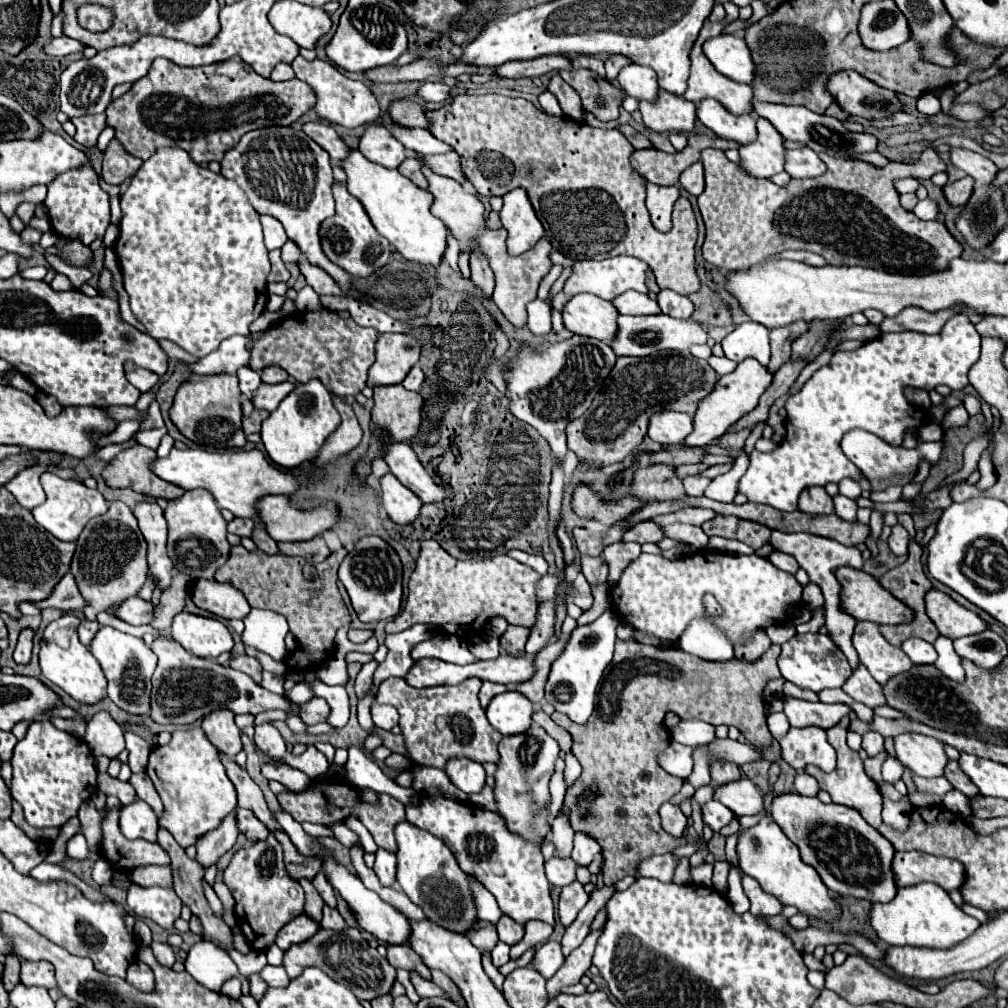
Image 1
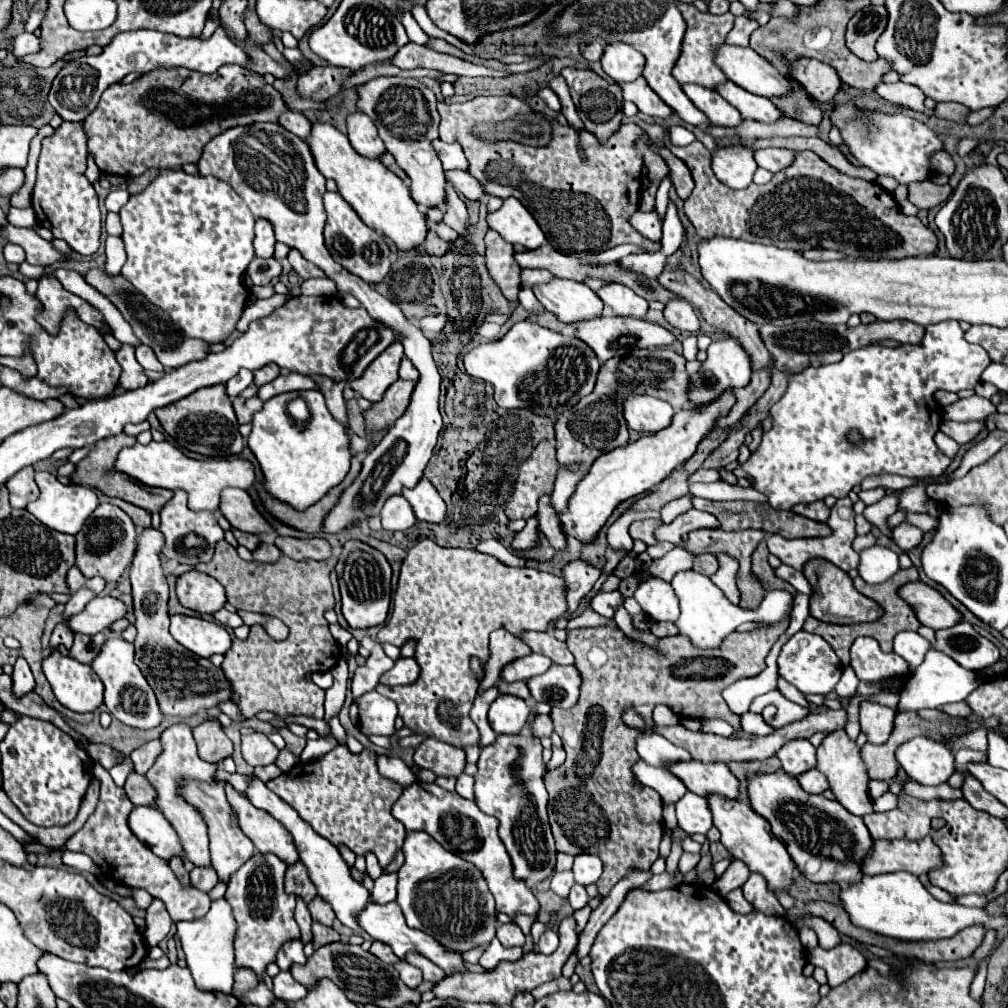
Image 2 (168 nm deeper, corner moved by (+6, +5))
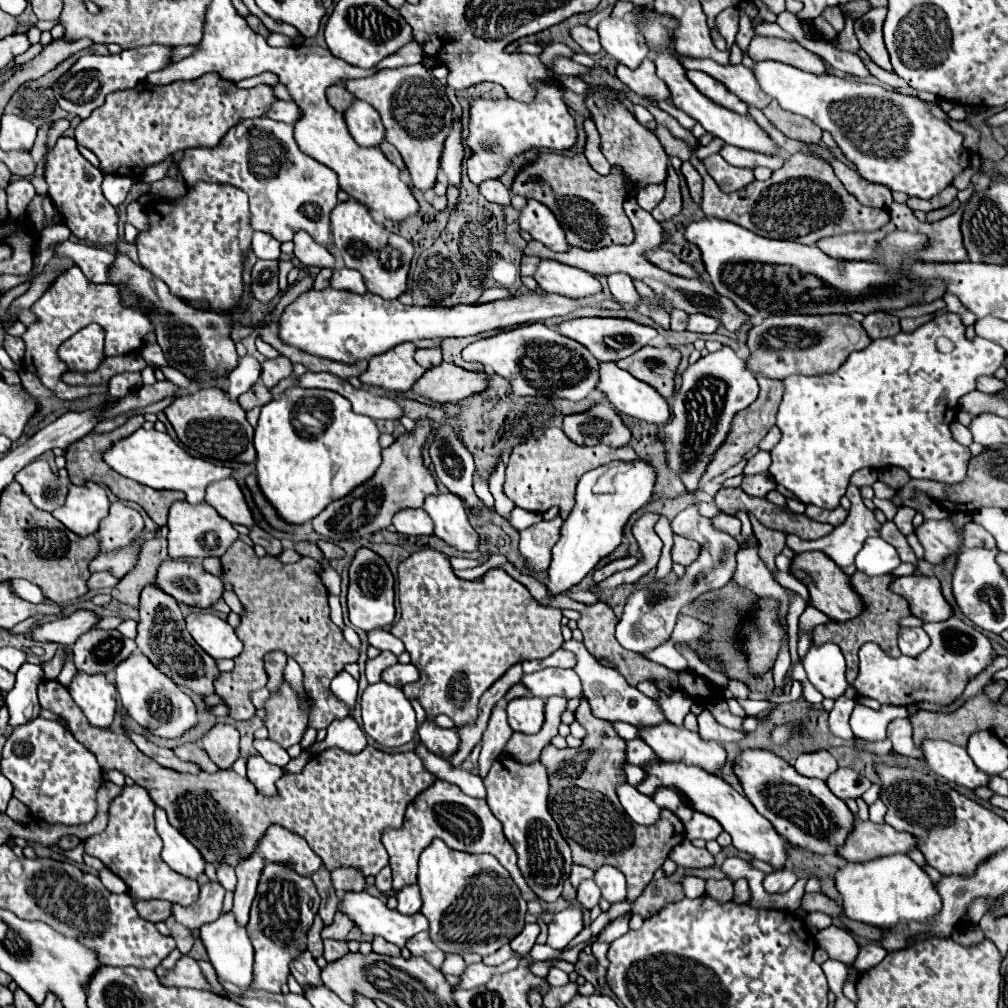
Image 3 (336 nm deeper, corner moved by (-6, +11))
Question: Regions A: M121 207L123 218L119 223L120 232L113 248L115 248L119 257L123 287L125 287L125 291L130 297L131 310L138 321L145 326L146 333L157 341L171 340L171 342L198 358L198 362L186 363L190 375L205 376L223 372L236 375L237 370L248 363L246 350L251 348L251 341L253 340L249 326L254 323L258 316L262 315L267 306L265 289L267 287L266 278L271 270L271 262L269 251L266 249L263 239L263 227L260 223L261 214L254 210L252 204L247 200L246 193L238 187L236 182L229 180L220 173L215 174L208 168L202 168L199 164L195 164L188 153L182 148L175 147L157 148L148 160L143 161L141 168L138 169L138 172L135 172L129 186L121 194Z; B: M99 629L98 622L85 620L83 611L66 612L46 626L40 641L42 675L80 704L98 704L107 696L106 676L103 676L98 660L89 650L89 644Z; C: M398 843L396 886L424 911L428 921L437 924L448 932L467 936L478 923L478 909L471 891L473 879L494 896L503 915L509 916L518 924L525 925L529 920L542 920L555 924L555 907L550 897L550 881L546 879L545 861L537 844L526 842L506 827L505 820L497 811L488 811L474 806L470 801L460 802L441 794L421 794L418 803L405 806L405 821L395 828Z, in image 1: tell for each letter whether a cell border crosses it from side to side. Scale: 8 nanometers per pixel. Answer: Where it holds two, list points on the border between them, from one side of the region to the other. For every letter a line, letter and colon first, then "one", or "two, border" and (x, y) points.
A: two, border (249, 333), (245, 335), (231, 335), (223, 340), (215, 349), (198, 359)
B: two, border (70, 613), (74, 613), (79, 618), (80, 623), (76, 633), (79, 641), (88, 647)
C: two, border (405, 821), (426, 829), (435, 835), (451, 851), (457, 864), (473, 878)

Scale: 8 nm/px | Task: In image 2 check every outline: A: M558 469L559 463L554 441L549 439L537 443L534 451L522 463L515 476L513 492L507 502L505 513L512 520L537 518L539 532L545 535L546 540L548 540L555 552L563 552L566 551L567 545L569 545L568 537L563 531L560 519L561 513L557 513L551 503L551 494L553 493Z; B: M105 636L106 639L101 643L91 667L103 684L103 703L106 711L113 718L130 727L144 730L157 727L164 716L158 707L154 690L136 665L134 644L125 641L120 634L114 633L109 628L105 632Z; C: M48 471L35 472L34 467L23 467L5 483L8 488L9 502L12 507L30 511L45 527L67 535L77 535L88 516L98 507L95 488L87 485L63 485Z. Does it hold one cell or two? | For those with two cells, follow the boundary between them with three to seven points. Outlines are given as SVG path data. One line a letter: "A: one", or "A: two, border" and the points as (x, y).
A: two, border (551, 493), (546, 491), (538, 499), (533, 516)
B: one
C: two, border (35, 472), (34, 480), (39, 492), (36, 498), (24, 507)

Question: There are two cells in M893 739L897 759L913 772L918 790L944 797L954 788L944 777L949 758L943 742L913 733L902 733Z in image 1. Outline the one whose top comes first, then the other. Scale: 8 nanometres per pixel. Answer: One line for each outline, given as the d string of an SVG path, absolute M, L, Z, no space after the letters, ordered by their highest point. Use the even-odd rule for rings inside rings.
M902 733L893 739L897 759L913 775L922 778L944 777L949 758L943 742L913 733Z
M913 775L913 780L918 790L933 792L941 797L944 797L947 792L950 792L954 788L954 785L945 777L922 778L921 776Z

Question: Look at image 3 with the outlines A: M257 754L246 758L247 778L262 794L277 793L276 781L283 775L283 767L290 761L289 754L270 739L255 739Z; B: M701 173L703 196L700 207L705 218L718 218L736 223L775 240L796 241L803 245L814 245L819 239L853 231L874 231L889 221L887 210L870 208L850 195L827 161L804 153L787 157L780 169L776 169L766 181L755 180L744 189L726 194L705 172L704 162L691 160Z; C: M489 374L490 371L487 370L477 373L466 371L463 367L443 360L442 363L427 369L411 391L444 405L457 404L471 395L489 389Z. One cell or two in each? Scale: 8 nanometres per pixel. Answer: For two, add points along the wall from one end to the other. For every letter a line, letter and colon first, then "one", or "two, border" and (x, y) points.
A: two, border (257, 754), (269, 762), (281, 768)
B: one
C: one

